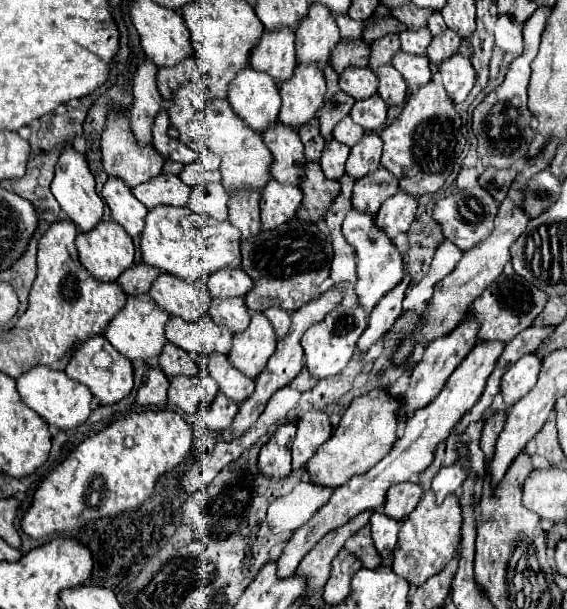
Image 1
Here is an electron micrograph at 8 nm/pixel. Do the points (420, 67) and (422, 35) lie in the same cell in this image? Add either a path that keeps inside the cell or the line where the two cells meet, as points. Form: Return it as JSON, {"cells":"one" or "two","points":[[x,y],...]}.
{"cells":"two","points":[[401,49],[404,52],[410,54],[426,55]]}

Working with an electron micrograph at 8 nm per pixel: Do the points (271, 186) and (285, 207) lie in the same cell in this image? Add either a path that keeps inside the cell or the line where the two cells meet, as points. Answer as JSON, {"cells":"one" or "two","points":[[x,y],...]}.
{"cells":"one","points":[[283,199]]}

